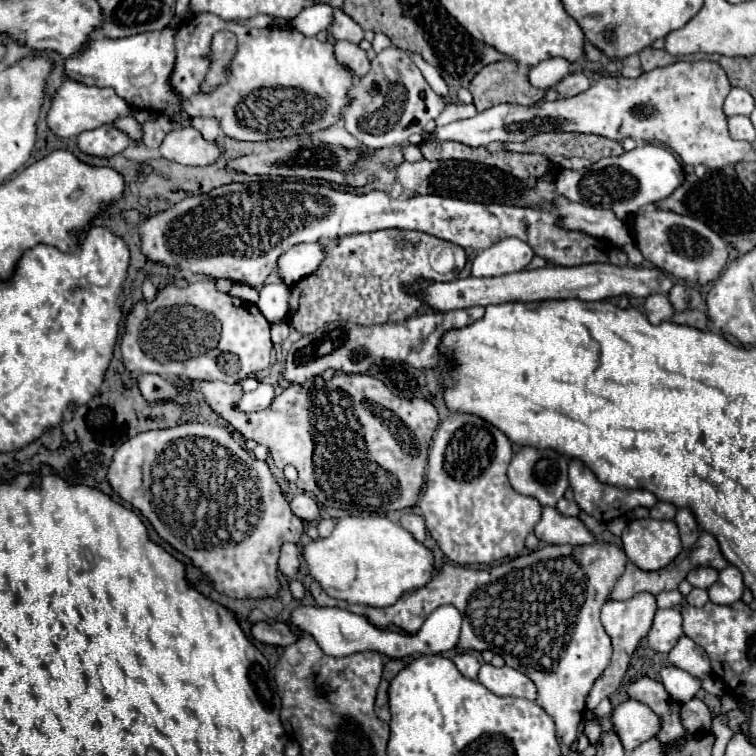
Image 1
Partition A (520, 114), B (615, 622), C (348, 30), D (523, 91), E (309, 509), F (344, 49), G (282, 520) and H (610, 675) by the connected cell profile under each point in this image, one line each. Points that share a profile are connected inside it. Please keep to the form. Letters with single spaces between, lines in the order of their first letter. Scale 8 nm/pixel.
A
B H
C
D
E
F
G

